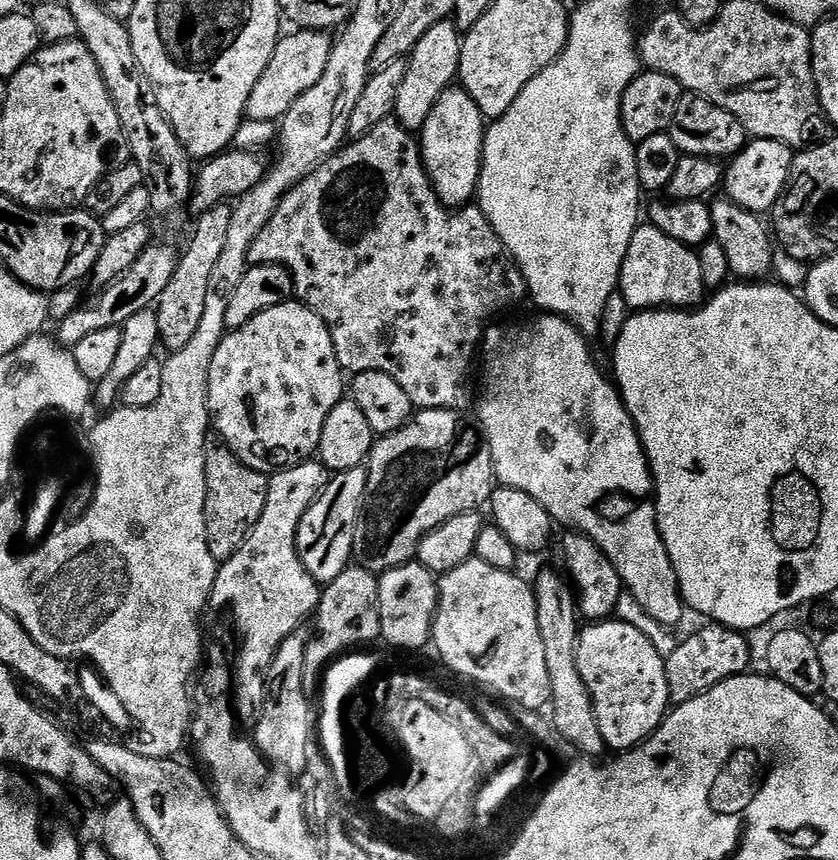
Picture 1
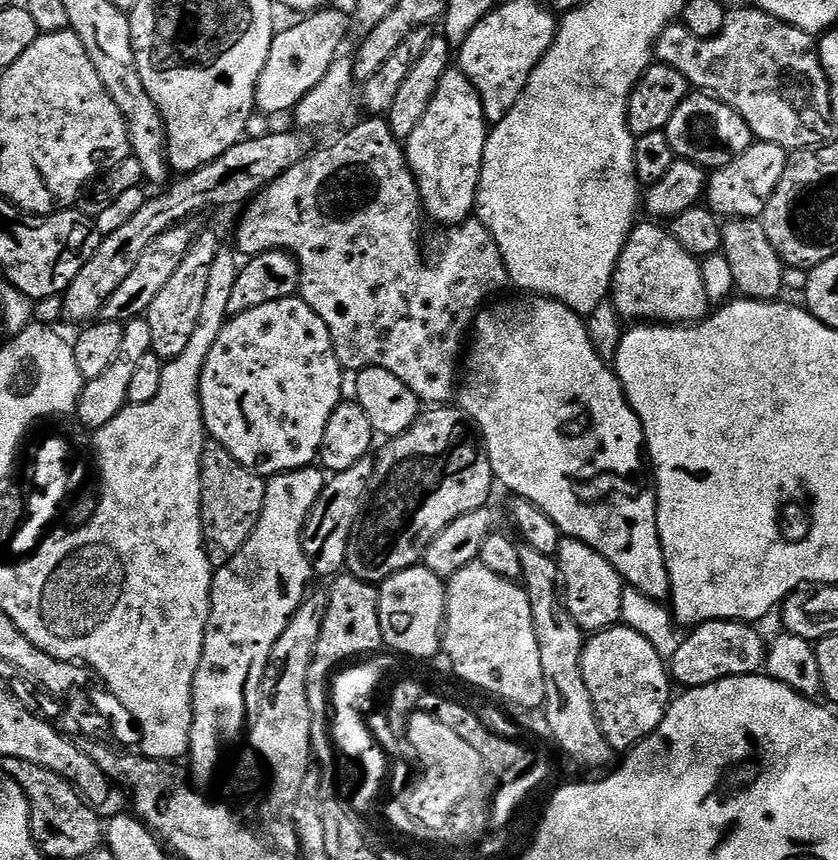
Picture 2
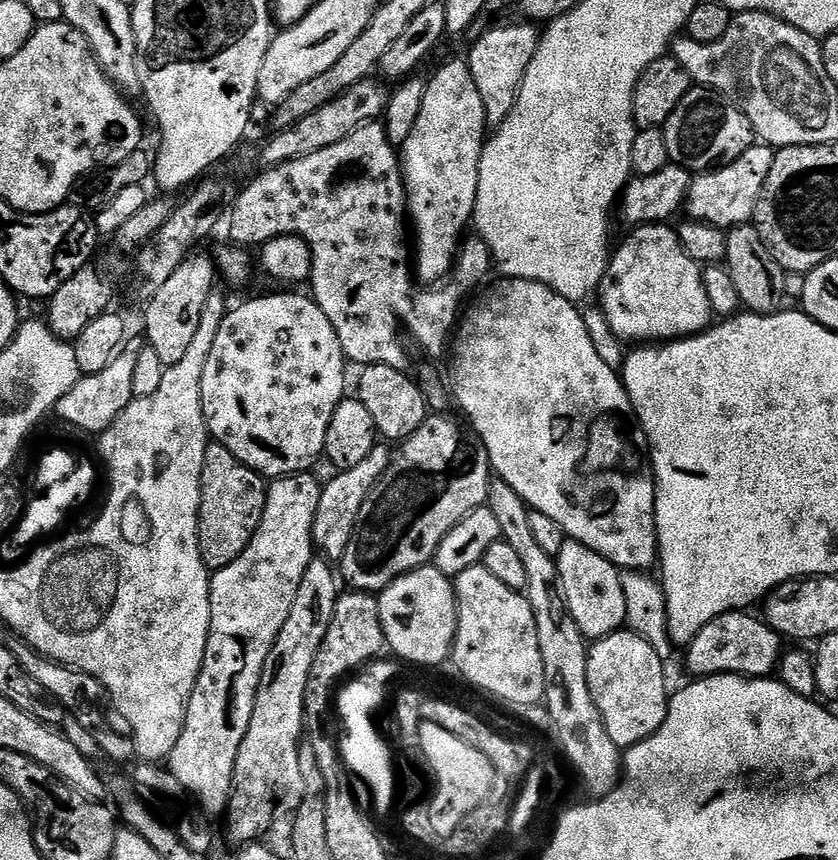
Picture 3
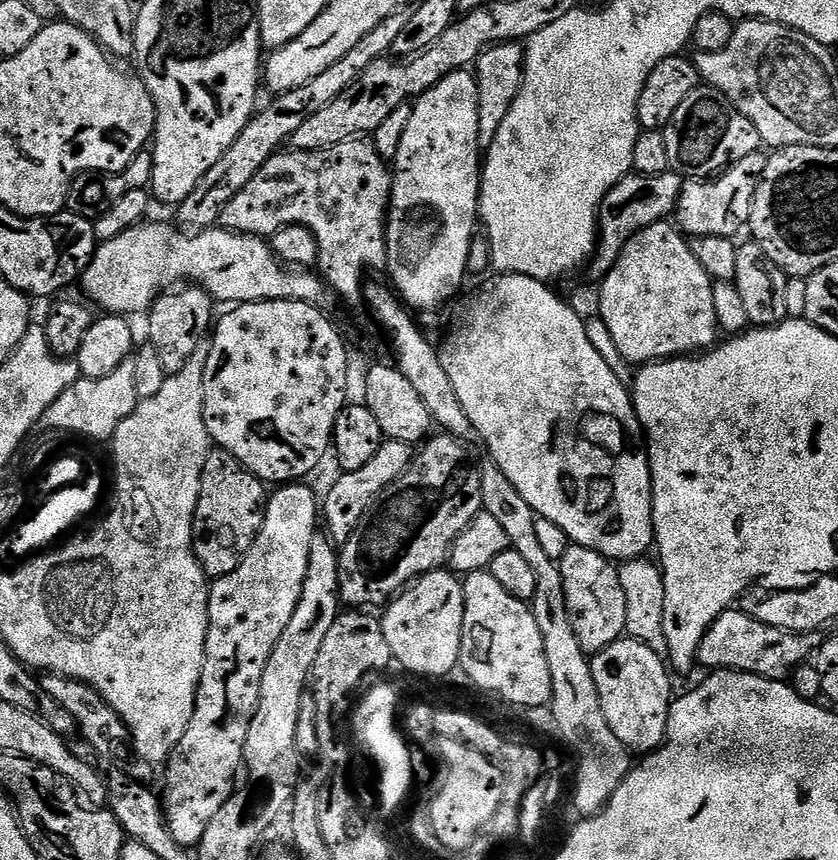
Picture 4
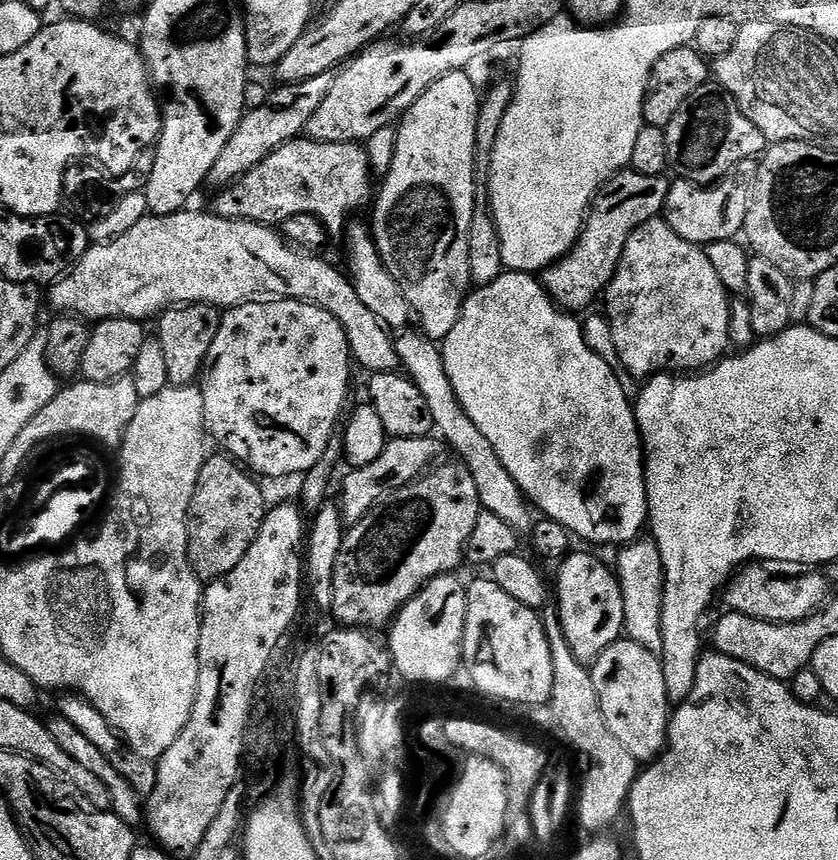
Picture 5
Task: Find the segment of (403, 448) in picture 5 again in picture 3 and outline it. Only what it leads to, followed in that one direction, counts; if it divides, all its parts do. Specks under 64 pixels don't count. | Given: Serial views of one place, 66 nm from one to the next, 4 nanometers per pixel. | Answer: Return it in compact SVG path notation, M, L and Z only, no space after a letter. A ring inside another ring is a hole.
M376 443L374 450L370 450L370 455L358 466L354 466L354 470L336 472L333 480L321 487L318 510L312 523L312 542L315 551L323 559L338 562L344 557L344 545L352 541L352 534L357 526L356 519L362 510L362 502L366 502L370 490L384 477L392 461L393 449L387 447L391 448L387 443Z

